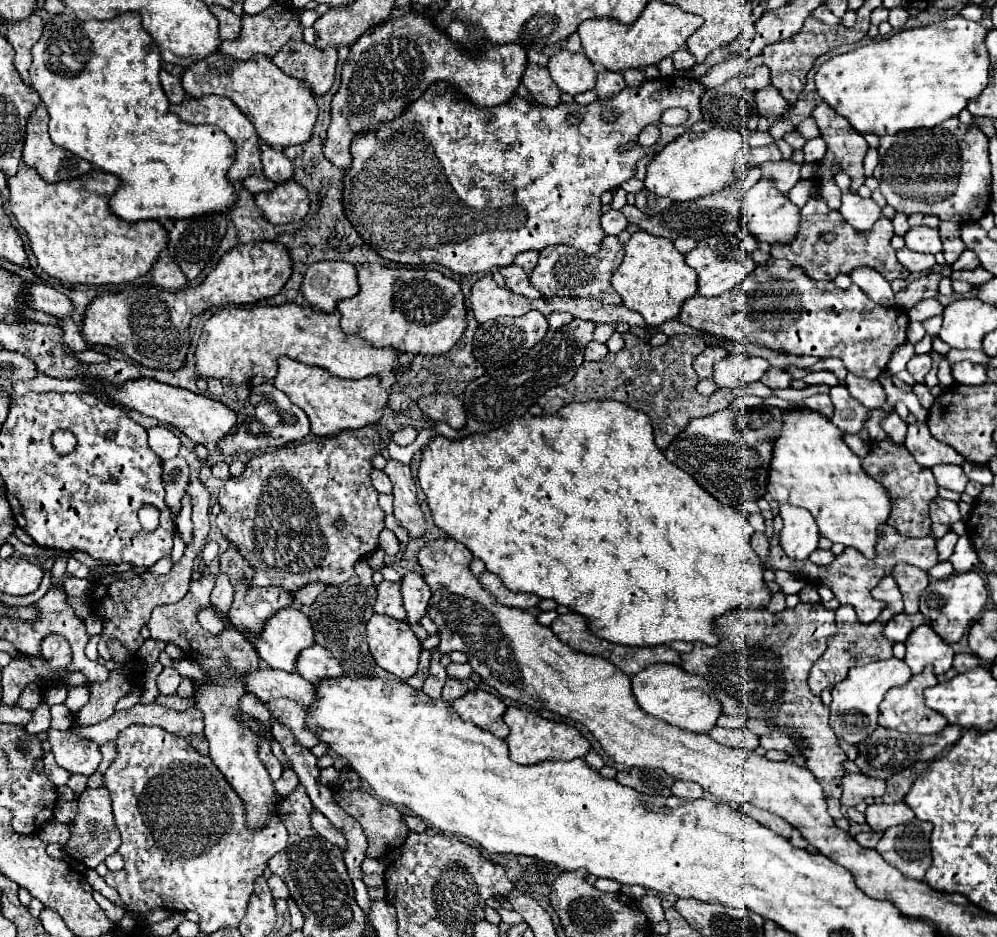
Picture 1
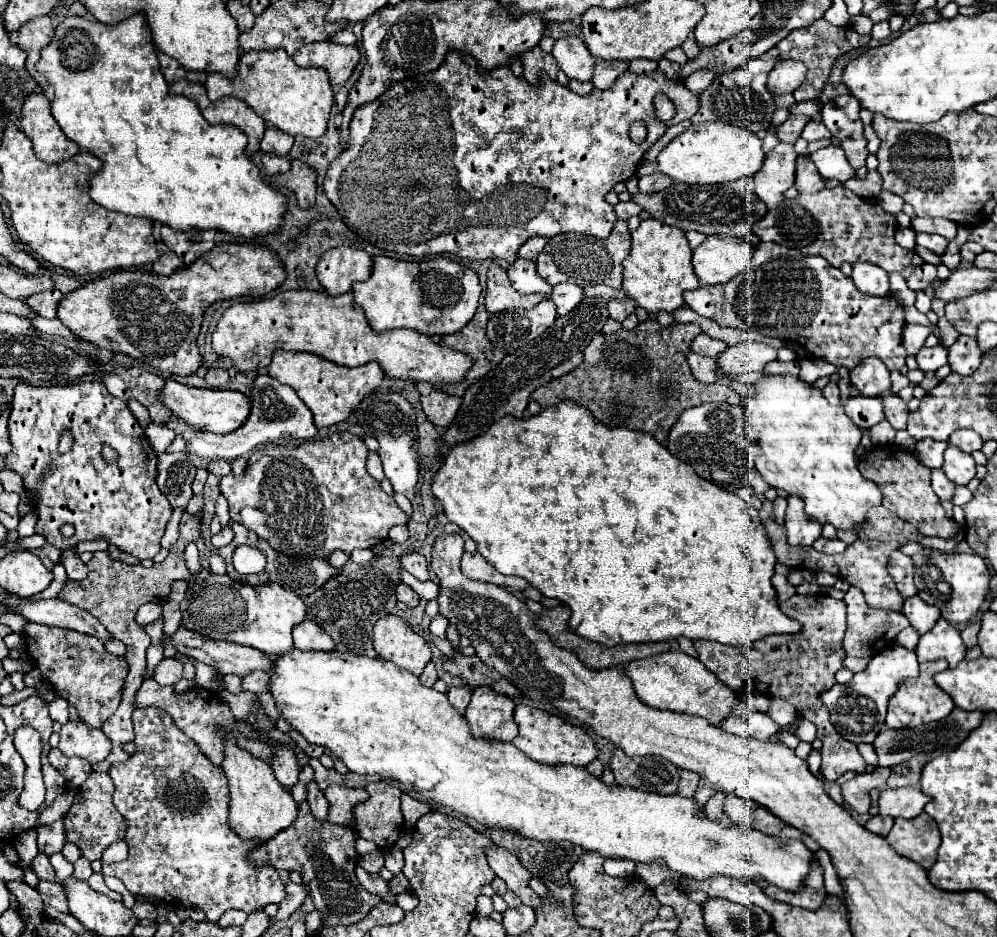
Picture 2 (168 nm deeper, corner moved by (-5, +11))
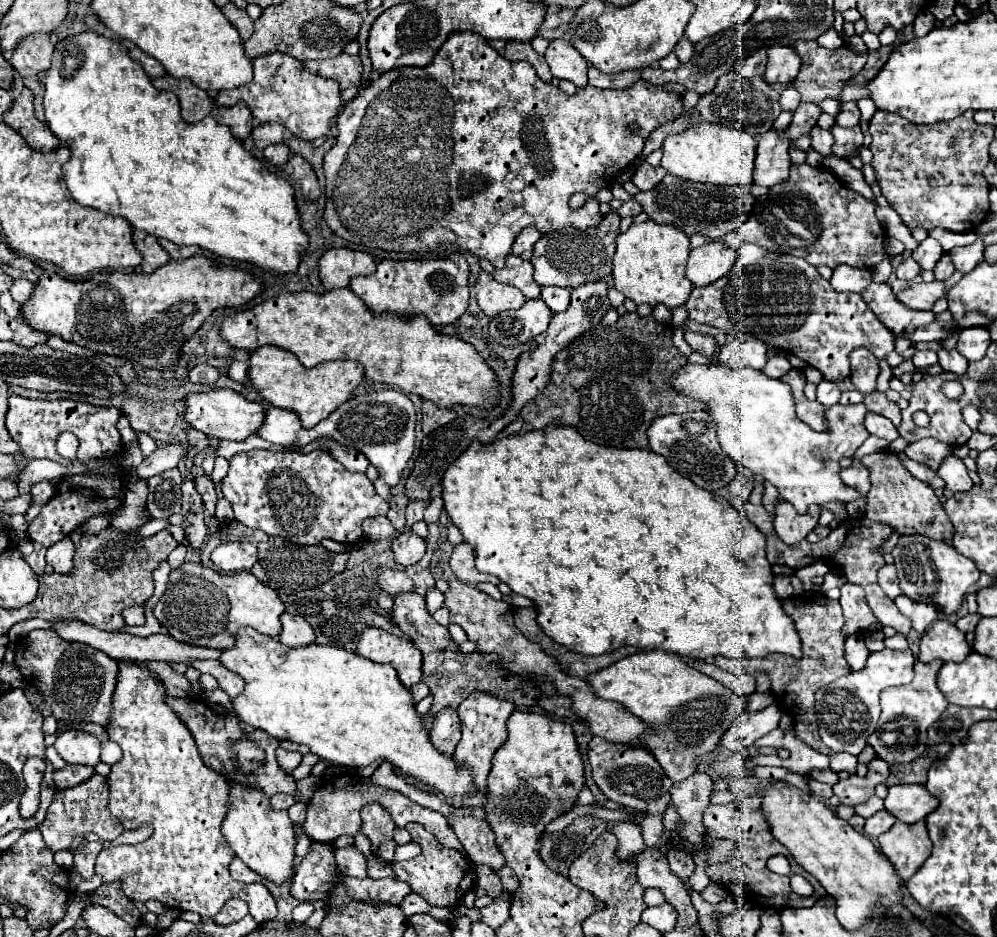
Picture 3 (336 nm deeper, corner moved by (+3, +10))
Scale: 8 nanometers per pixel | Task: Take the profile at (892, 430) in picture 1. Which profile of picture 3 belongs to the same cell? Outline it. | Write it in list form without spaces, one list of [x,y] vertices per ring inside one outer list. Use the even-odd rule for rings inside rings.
[[[873,391],[873,393],[865,395],[865,397],[863,397],[863,405],[865,405],[871,413],[877,413],[877,415],[883,415],[883,417],[891,419],[895,427],[901,423],[901,411],[899,411],[897,403],[889,401],[881,391]]]

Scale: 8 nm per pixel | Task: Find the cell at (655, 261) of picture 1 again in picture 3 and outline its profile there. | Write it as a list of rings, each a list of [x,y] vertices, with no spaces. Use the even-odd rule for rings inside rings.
[[[651,219],[645,223],[633,223],[625,233],[619,233],[617,237],[617,251],[613,255],[613,285],[617,291],[621,291],[625,297],[635,301],[637,305],[647,303],[655,307],[663,303],[669,309],[685,305],[691,295],[691,283],[685,277],[687,255],[689,255],[689,237],[681,229],[659,225],[659,223],[653,223]]]

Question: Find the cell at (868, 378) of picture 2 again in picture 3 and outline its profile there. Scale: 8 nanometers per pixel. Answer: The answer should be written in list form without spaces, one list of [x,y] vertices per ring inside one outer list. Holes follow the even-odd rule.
[[[857,349],[849,355],[851,361],[851,381],[855,389],[863,395],[873,393],[877,389],[877,375],[879,375],[879,361],[869,349]]]

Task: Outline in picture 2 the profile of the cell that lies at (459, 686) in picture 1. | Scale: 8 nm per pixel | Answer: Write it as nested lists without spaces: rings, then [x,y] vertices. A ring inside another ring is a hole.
[[[459,684],[459,686],[451,686],[447,690],[447,696],[449,696],[449,702],[463,714],[469,700],[471,700],[471,690],[465,684]]]

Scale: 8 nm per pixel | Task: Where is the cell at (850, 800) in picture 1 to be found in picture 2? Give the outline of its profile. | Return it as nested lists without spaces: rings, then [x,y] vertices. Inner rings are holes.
[[[879,770],[875,772],[865,772],[865,774],[857,774],[855,778],[847,780],[841,786],[841,794],[847,806],[851,806],[853,810],[857,810],[859,814],[867,814],[871,800],[869,800],[869,790],[871,788],[883,788],[887,782],[887,774],[881,774]]]

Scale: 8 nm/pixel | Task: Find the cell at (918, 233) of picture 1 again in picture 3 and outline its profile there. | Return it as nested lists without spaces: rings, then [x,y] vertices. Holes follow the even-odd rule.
[[[927,237],[925,241],[919,243],[919,247],[913,251],[913,259],[919,263],[921,269],[933,269],[937,265],[937,261],[941,259],[943,249],[939,245],[939,241]]]

